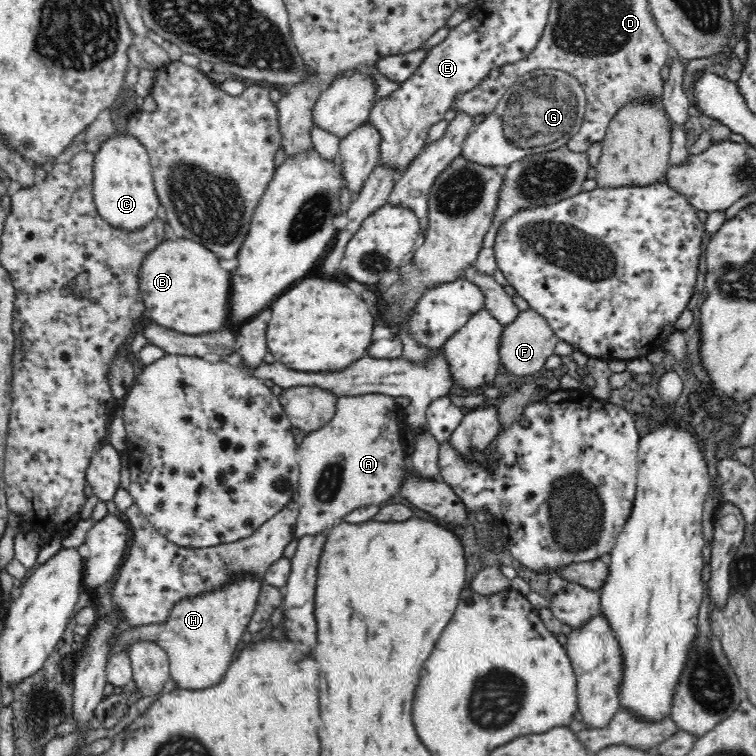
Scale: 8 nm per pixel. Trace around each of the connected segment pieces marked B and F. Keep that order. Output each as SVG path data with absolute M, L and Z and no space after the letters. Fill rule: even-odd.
M170 235L162 240L140 266L138 283L145 316L184 335L217 332L228 318L230 272L220 268L218 258L208 248L184 238L174 242L174 238Z
M532 308L520 312L512 324L504 328L500 337L499 359L502 370L512 372L514 376L528 376L544 369L546 359L554 353L559 341L556 333L548 325L548 321Z

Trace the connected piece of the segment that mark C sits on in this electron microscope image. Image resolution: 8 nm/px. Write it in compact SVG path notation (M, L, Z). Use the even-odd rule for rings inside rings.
M116 132L94 153L93 201L109 228L134 232L161 215L160 199L155 190L153 168L149 160L145 146L126 132Z

